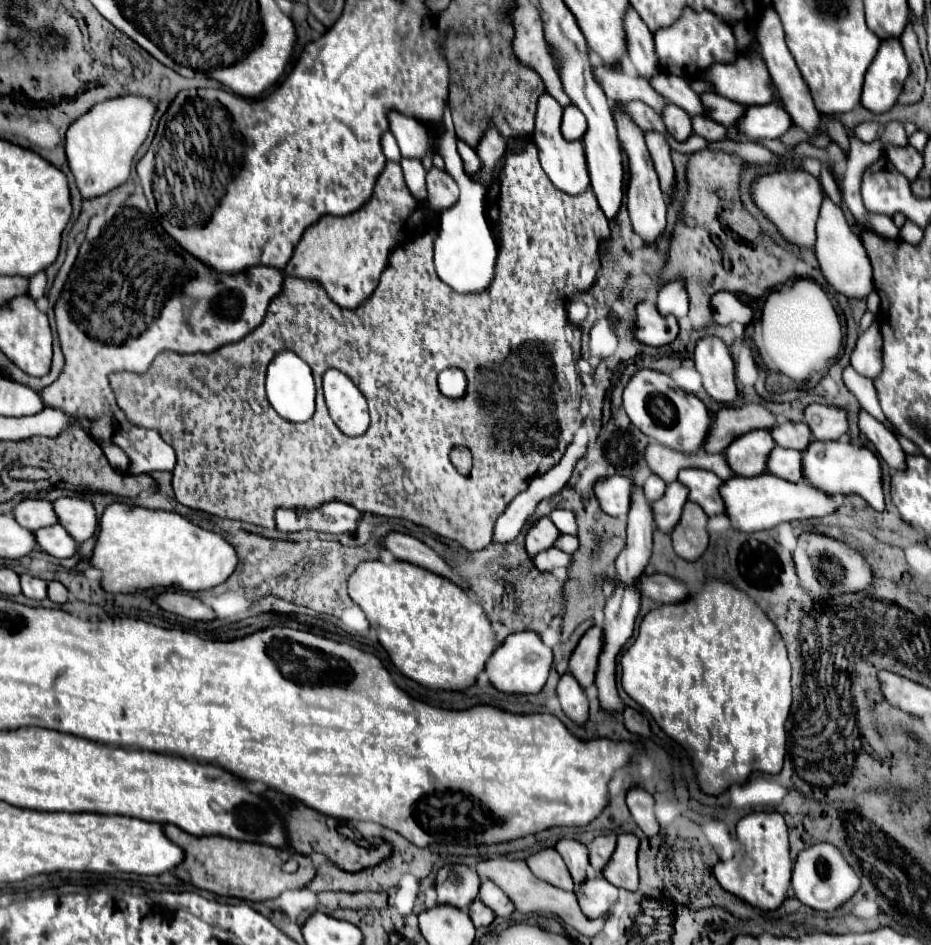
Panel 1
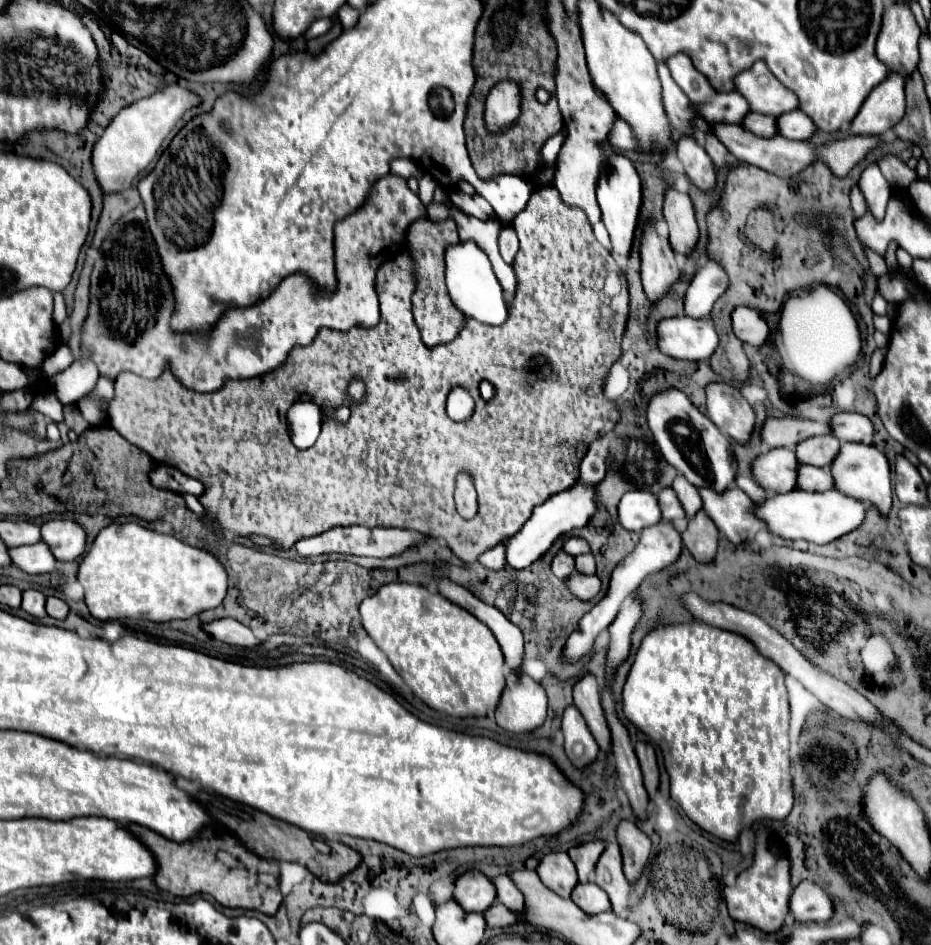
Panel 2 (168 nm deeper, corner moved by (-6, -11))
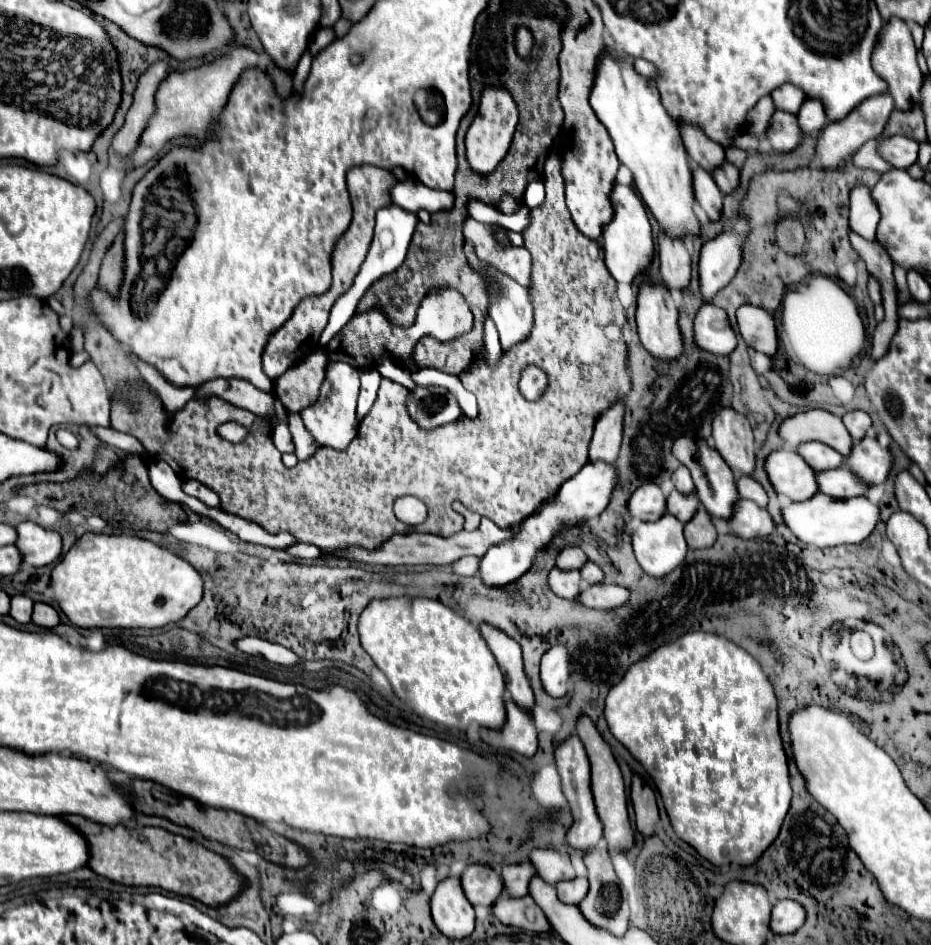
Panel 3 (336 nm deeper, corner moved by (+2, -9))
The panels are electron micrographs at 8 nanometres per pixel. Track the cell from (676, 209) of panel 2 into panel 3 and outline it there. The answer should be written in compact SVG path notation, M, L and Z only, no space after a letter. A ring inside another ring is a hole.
M668 233L658 237L658 255L660 255L660 273L668 289L684 289L690 283L690 253L682 239L674 239Z

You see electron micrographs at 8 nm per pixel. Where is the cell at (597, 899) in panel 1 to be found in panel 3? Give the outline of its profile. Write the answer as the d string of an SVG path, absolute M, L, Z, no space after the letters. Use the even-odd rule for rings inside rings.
M576 877L572 881L562 881L560 885L556 885L556 891L558 891L558 897L562 903L578 905L588 895L588 879Z

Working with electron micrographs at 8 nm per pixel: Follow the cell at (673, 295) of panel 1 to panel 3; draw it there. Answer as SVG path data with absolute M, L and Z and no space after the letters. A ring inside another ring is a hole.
M738 219L730 231L720 233L718 237L706 241L700 251L698 275L700 275L700 295L706 303L724 289L740 265L740 247L748 233L744 219Z

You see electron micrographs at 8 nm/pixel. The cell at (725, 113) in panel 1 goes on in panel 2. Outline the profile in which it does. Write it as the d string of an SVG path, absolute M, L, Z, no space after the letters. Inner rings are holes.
M750 113L744 119L744 127L760 137L776 137L778 135L778 123L776 123L776 117L772 117L772 115Z

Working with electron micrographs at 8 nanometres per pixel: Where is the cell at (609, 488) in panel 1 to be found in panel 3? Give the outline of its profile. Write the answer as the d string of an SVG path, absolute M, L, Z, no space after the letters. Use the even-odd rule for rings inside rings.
M644 483L630 495L628 513L640 521L658 521L666 513L666 495L658 485Z

